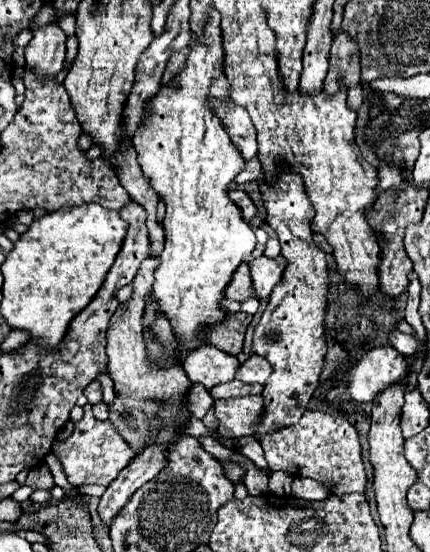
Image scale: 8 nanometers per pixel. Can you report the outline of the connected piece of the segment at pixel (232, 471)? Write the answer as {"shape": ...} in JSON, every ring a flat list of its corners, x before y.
{"shape":[[220,460,220,462,222,462,222,466,224,466,224,474,226,474,232,482,240,482,240,480,244,478,244,470,242,470,242,468,238,468,238,466,230,464,230,462,224,462,224,460]]}

